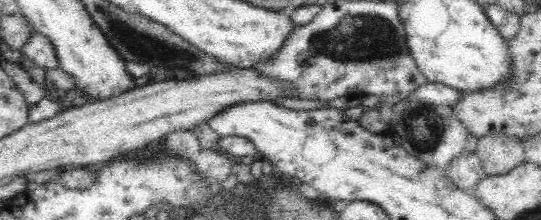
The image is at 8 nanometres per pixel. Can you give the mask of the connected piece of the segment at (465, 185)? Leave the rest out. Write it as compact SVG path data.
M463 150L459 157L455 157L449 163L446 172L455 182L455 185L468 194L473 194L477 183L484 176L480 159L476 156L475 152L468 152L467 150Z

